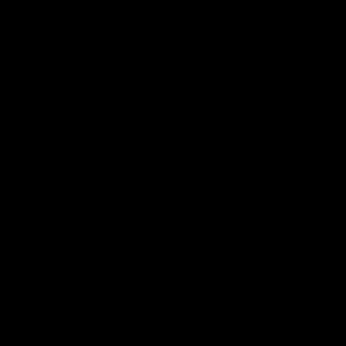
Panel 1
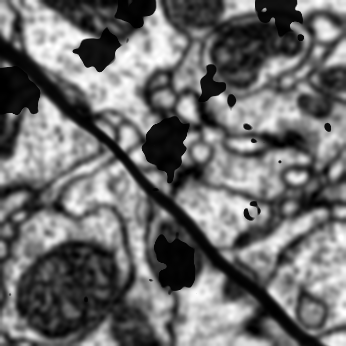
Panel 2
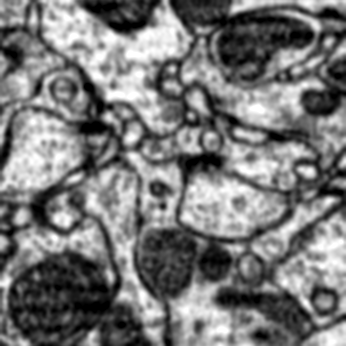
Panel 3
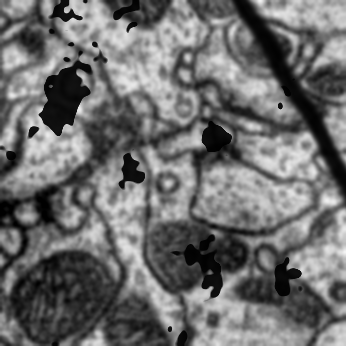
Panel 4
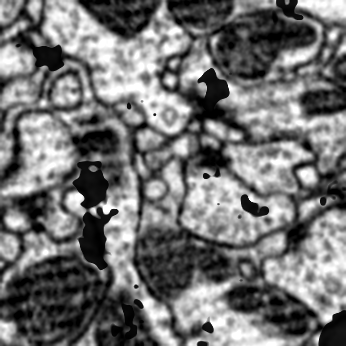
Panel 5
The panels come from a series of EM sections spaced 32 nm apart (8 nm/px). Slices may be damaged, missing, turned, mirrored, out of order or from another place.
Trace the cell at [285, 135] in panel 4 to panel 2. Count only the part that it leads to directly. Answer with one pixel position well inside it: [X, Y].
[260, 175]

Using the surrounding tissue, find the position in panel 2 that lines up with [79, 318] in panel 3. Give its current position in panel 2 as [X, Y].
[88, 309]

